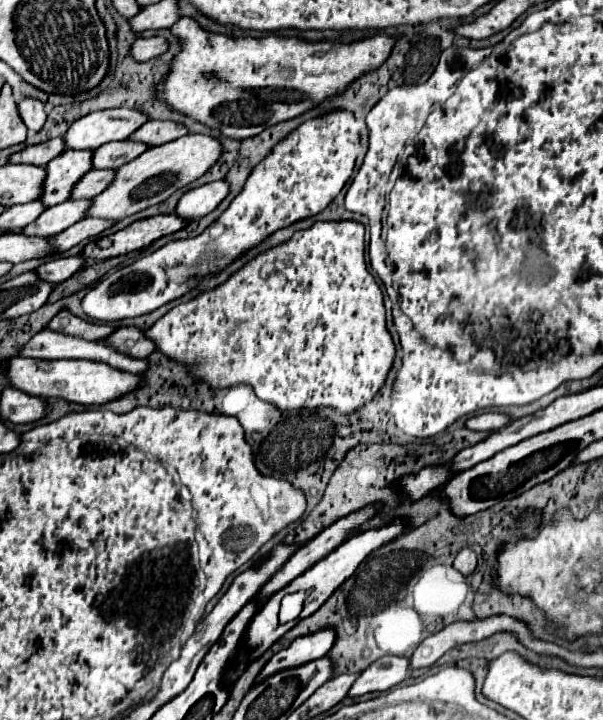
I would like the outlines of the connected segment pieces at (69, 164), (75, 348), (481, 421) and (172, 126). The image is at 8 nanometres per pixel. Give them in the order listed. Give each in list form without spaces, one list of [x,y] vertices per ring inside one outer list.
[[[66,149],[46,165],[46,179],[38,201],[44,207],[58,205],[68,199],[72,185],[92,167],[92,151]]]
[[[42,329],[36,333],[22,349],[20,357],[34,357],[34,359],[90,359],[108,363],[114,369],[126,373],[140,373],[144,369],[144,359],[136,361],[132,357],[124,357],[114,349],[98,345],[96,341],[84,341],[78,337],[68,337],[50,329]]]
[[[482,413],[466,421],[466,427],[472,431],[496,431],[508,425],[508,417],[502,413]]]
[[[146,121],[140,129],[136,129],[128,139],[130,141],[140,141],[148,147],[160,145],[160,143],[168,143],[174,141],[182,135],[186,135],[188,129],[180,123],[172,123],[172,121]]]

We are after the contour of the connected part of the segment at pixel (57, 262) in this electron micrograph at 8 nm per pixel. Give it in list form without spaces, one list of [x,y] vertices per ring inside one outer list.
[[[68,257],[68,259],[54,259],[36,269],[38,279],[50,281],[50,283],[62,283],[70,275],[74,275],[82,267],[84,259],[82,257]]]

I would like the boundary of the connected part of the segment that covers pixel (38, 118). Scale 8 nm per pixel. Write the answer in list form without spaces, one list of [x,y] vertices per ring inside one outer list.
[[[20,97],[18,109],[20,109],[22,121],[26,123],[26,127],[28,127],[30,131],[42,129],[44,121],[46,121],[46,105],[44,105],[40,99],[34,99],[34,97]]]

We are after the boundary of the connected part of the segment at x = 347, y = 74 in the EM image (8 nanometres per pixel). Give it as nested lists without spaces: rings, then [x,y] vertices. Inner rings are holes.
[[[182,17],[170,27],[172,35],[180,43],[180,51],[170,61],[168,73],[154,87],[156,99],[166,103],[172,111],[178,111],[210,129],[218,129],[224,137],[230,139],[246,139],[258,135],[262,129],[292,119],[322,99],[336,95],[346,89],[350,81],[366,73],[368,69],[376,69],[384,61],[384,57],[392,49],[392,37],[374,35],[370,39],[340,45],[340,43],[306,43],[292,37],[264,37],[264,39],[232,39],[226,35],[214,35],[204,29],[194,19]]]

